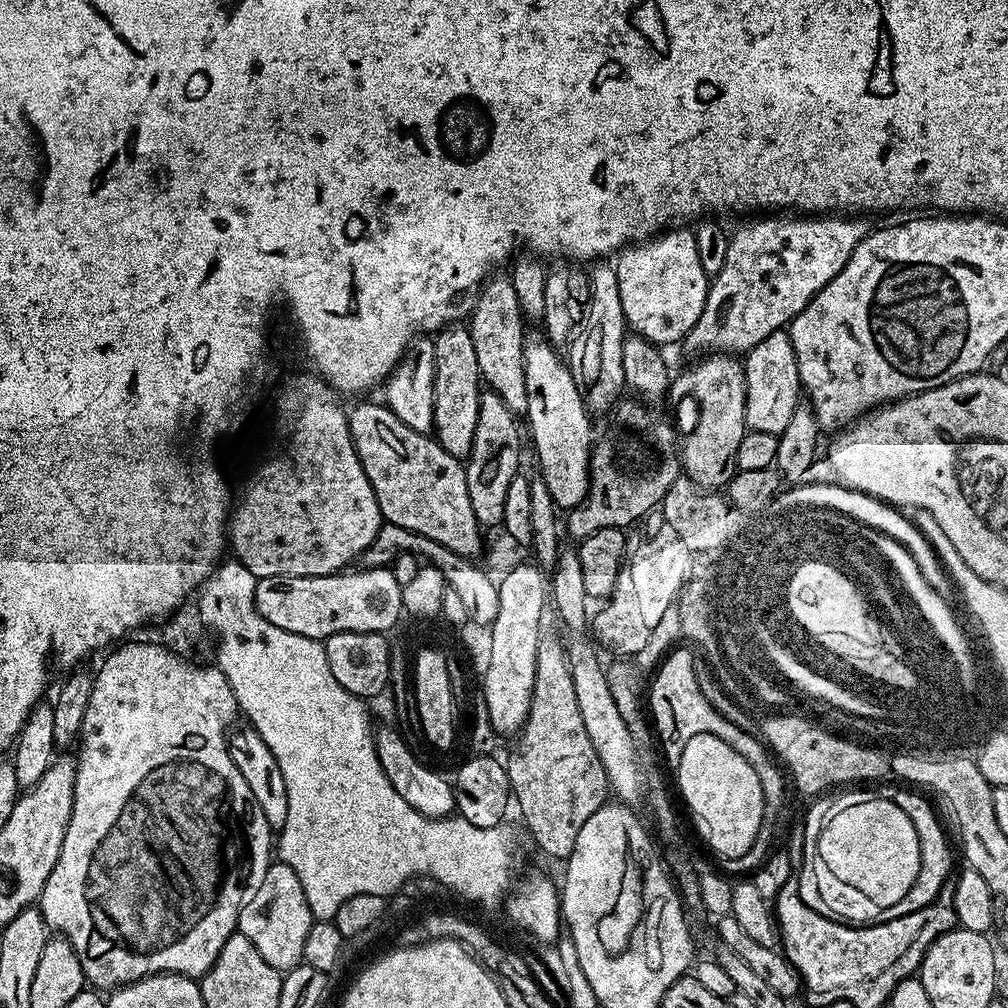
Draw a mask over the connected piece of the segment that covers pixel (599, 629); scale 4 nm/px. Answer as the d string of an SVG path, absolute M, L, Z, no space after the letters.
M664 526L661 527L661 532L646 537L633 552L631 549L627 553L616 579L616 589L613 590L607 603L603 605L601 612L590 620L590 632L595 643L601 649L604 647L606 651L613 652L612 656L616 658L632 658L639 654L646 646L651 634L654 633L654 628L661 621L662 614L677 603L684 584L689 580L689 572L693 565L693 553L688 551L688 547L684 545L682 538L678 538L678 534L674 534L674 530Z

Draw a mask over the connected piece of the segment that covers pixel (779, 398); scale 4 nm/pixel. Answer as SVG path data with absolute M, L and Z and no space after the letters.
M781 330L770 334L770 338L762 338L758 346L746 353L742 363L746 378L745 429L779 436L789 425L802 392L798 378L798 362L794 358L794 346L787 331Z

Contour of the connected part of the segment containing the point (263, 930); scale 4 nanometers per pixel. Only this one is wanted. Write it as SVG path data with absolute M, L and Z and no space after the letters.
M273 862L268 865L266 878L262 878L262 886L258 886L258 894L242 906L238 931L250 938L258 954L283 974L302 963L313 923L312 911L306 902L306 894L302 894L298 874L282 862Z

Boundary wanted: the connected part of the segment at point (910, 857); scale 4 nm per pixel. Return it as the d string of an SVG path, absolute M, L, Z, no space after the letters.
M883 798L860 800L839 808L828 816L821 830L824 860L838 876L862 888L873 900L894 906L894 902L906 898L906 890L910 890L914 878L918 878L918 834L914 834L910 818L906 818L894 802Z

